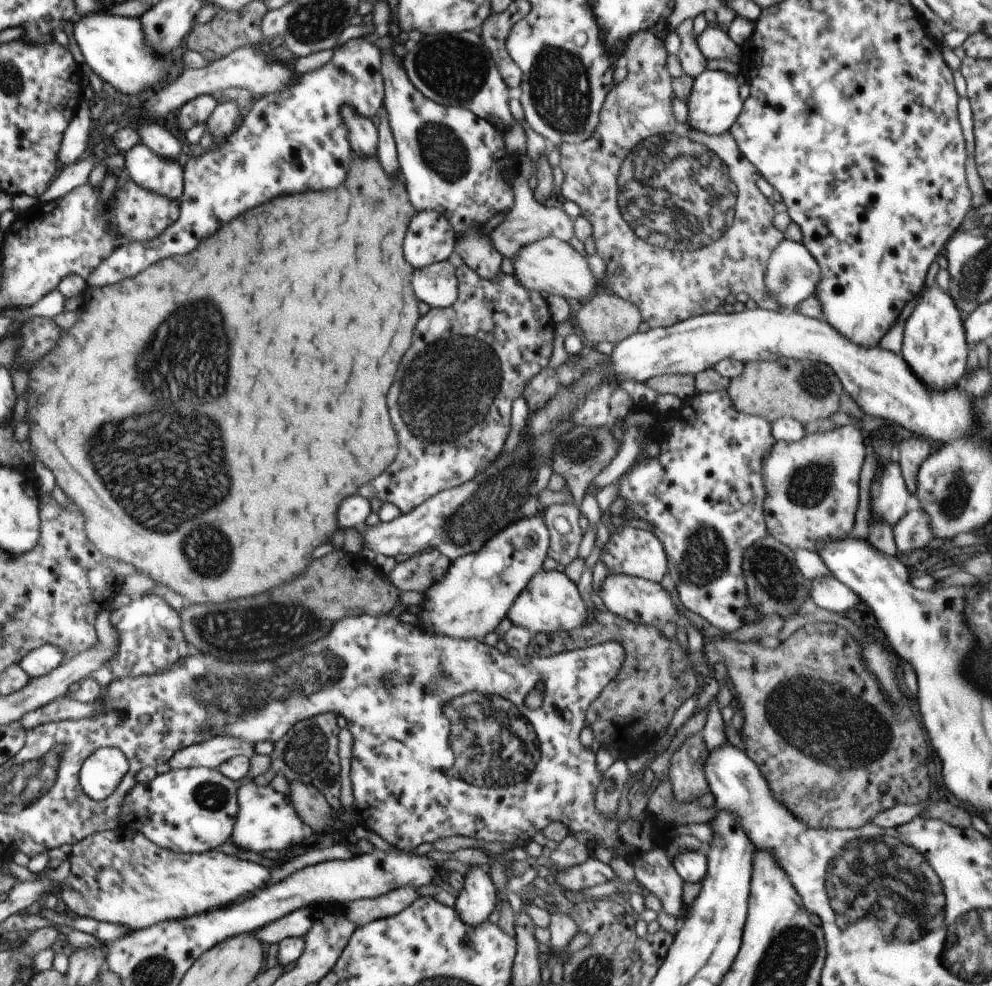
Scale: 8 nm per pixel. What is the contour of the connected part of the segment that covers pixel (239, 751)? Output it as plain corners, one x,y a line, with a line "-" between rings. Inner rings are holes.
216,735
206,738
201,743
193,744
176,751
168,764
172,769
189,769
196,767
208,767
217,769
223,762
236,755
244,755
250,758
253,752
253,744
242,739

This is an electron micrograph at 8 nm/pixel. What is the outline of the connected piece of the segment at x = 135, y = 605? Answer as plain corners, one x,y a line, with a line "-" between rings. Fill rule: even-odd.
144,593
135,597
128,605
119,609
112,609
110,620
119,634
118,652
106,664
107,667
112,669
114,679
162,672
176,663
178,659
183,659
186,655
190,655
188,652
188,647
190,646
186,646
186,640
184,640
184,636
180,632
178,612
168,605
168,602
160,595

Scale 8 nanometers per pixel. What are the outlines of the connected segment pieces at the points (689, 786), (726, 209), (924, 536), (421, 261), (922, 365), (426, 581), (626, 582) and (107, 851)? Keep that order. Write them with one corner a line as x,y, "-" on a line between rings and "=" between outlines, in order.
698,733
690,736
673,755
669,780
678,802
690,804
711,792
705,775
709,753
702,733
=
638,31
631,34
625,40
622,54
626,58
627,76
622,82
616,83
606,95
596,130
590,138
580,144
559,146
561,159
558,165
566,174
566,182
561,184
560,190
565,200
572,200
578,204
582,216
593,226
591,237
595,242
595,254
600,256
606,264
605,278
602,279
601,287
610,288
614,295
634,303
640,309
641,320
649,324
651,329
669,327
706,313
716,313
724,306
726,296
740,294
740,292
746,292
761,309
782,311
783,308
775,296
767,292
765,274
770,255
775,251
778,243
784,239
784,233
774,226
773,218
776,212
772,207
773,201
766,197
756,185
761,174
740,152
730,131
719,135
707,135
693,129
688,123
680,123
676,120
672,108
674,78
667,69
668,55
664,41
652,32
=
910,506
904,520
894,526
894,540
900,554
922,550
932,540
928,515
921,508
=
432,209
420,211
410,220
404,238
404,258
418,269
453,259
456,240
455,228
446,216
=
926,286
919,295
918,304
905,320
902,357
912,372
932,390
943,393
948,389
956,389
958,382
966,374
968,356
965,328
960,319
961,312
948,292
938,290
934,286
=
428,549
417,555
411,556
406,561
397,562
391,572
389,572
389,581
401,592
407,590
416,590
424,593
431,584
444,576
446,569
449,567
451,560
444,556
438,549
=
609,572
599,586
598,595
610,612
632,621
634,624
652,625
659,628
659,630
667,622
674,622
678,626
685,626
685,628
688,625
692,625
684,616
677,614
670,594
661,587
660,583
655,583
642,577
=
122,826
87,836
73,844
67,859
71,864
71,874
60,886
60,896
66,908
77,916
124,925
133,930
145,929
159,922
186,919
212,908
220,908
242,894
254,892
270,878
270,872
262,865
216,851
192,854
174,852

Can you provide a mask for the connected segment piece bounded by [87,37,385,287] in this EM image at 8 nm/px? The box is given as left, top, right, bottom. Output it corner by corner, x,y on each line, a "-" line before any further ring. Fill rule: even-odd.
364,37
348,40
333,48
331,60
320,70
304,73
292,86
255,99
254,106
226,142
218,150
197,153
190,158
183,168
183,193
180,196
179,220
158,239
140,242
135,241
118,247
110,256
106,257
100,266
96,267
87,278
92,287
106,287
122,280
136,276
140,271
151,266
152,263
171,257
174,254
186,254
198,246
204,236
214,234
220,226
230,222
232,218
240,216
242,212
264,204
280,194
294,194
304,190
322,190
322,188
336,188
344,182
348,168
334,168
336,164
348,164
351,146
347,139
347,128
340,109
351,106
352,110
366,118
372,118
384,100
384,81
381,69
381,49
368,42

